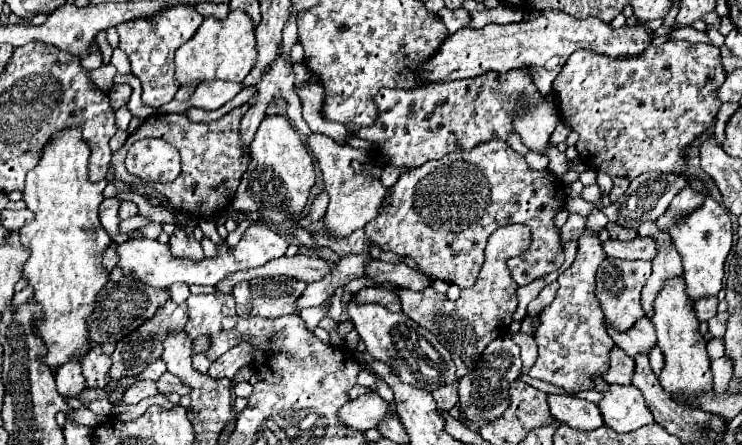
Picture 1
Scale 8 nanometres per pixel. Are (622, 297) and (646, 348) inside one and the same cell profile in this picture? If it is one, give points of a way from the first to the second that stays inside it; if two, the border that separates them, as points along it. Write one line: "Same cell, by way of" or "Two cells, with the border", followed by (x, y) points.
Two cells, with the border (607, 325), (610, 325), (611, 329), (617, 330), (619, 333), (626, 333), (645, 315)

